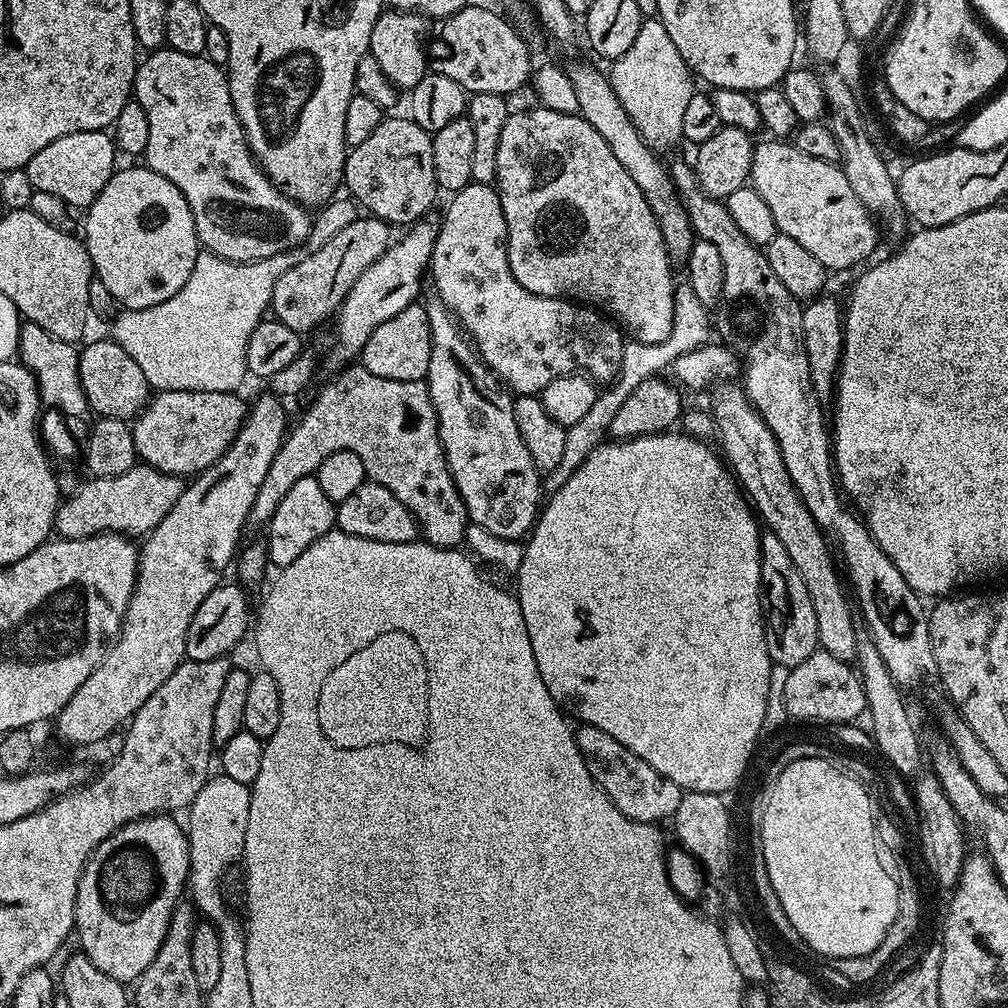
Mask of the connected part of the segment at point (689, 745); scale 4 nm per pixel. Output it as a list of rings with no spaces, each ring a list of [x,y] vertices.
[[[657,434],[655,436],[635,436],[632,440],[612,440],[597,446],[588,455],[586,462],[570,474],[568,481],[554,493],[547,497],[546,503],[541,507],[540,514],[536,518],[536,524],[531,530],[524,544],[522,554],[522,566],[514,573],[516,588],[514,595],[520,601],[522,618],[526,622],[526,634],[530,634],[530,646],[534,650],[534,658],[538,662],[538,674],[542,674],[542,682],[546,682],[546,690],[555,698],[561,709],[573,712],[580,724],[598,726],[598,730],[606,730],[610,738],[618,738],[626,750],[638,754],[642,762],[650,762],[654,770],[658,770],[660,776],[670,778],[684,792],[714,792],[717,794],[728,794],[728,791],[739,782],[748,768],[748,759],[756,748],[756,739],[762,735],[763,716],[766,714],[767,698],[770,694],[770,676],[773,665],[770,654],[766,650],[766,638],[764,637],[764,618],[762,615],[762,593],[760,590],[760,537],[762,535],[761,525],[758,517],[736,477],[726,467],[725,461],[715,452],[708,448],[679,448],[680,440],[673,434]]]

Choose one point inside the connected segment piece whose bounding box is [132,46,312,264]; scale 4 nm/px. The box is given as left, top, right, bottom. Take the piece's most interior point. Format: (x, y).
(197, 141)

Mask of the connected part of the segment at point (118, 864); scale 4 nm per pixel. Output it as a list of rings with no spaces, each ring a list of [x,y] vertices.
[[[168,814],[159,816],[144,816],[141,820],[135,820],[129,824],[124,824],[114,835],[106,838],[99,844],[94,851],[92,857],[86,862],[86,866],[82,870],[82,878],[78,882],[78,894],[76,895],[76,926],[75,935],[80,935],[80,944],[83,955],[90,958],[90,962],[94,962],[94,966],[98,966],[98,970],[102,970],[102,974],[110,974],[110,978],[114,978],[125,986],[131,985],[139,980],[140,975],[146,970],[146,966],[150,966],[150,962],[154,962],[154,954],[158,954],[158,946],[162,946],[162,938],[166,938],[166,930],[170,926],[170,918],[174,914],[177,904],[181,903],[183,894],[186,892],[186,885],[190,875],[190,840],[184,832],[175,824],[173,817]]]

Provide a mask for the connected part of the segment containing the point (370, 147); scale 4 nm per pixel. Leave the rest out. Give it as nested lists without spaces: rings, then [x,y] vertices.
[[[389,115],[380,121],[378,130],[362,142],[362,146],[351,149],[344,157],[343,187],[352,191],[352,196],[361,204],[365,213],[384,220],[389,226],[405,224],[411,226],[428,212],[428,207],[436,200],[438,185],[434,174],[434,150],[432,149],[432,136],[422,126],[418,126],[411,118],[404,120],[400,116]]]

